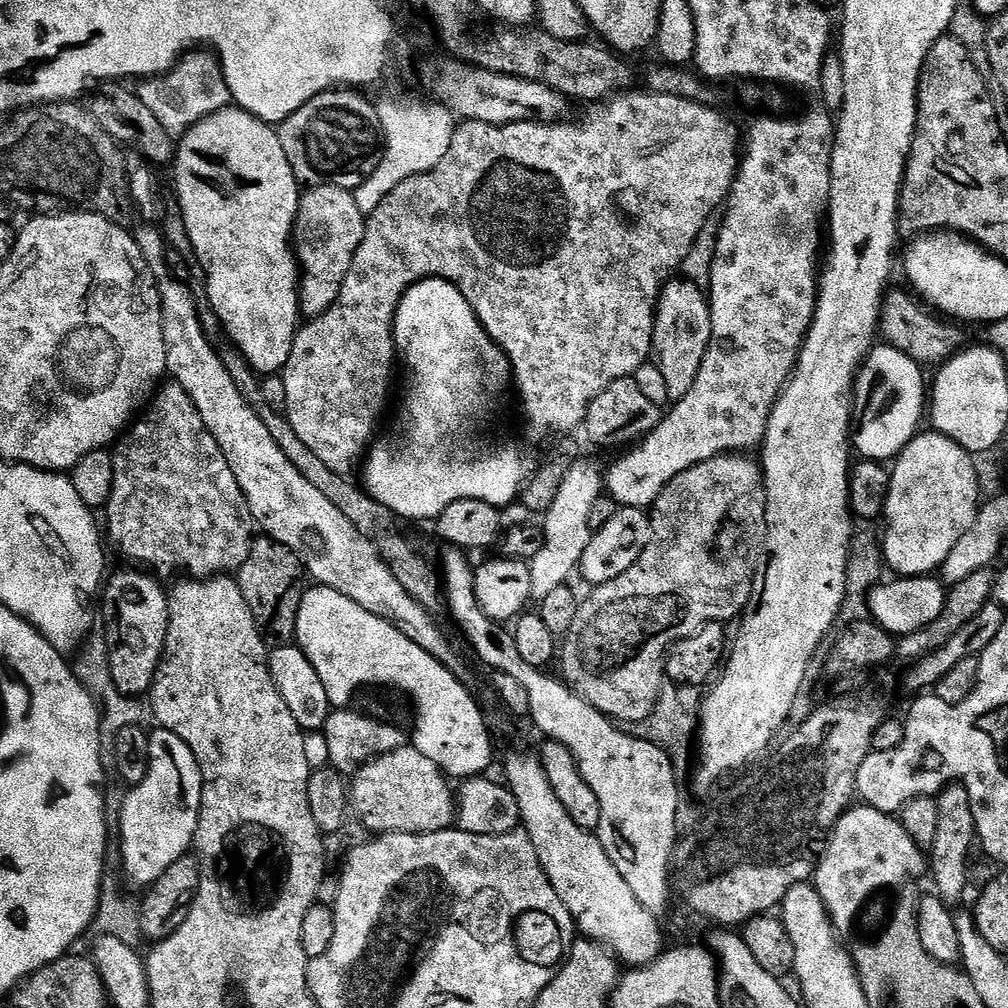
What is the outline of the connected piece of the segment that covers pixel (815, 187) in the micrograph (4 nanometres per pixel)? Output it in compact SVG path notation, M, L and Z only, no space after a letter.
M819 110L820 112L808 112L805 116L800 116L797 120L775 120L774 117L768 116L772 114L764 114L761 120L756 120L748 128L748 140L743 141L742 144L742 155L740 157L740 166L736 170L736 177L732 183L732 189L728 192L728 199L726 201L726 207L722 212L721 228L720 233L717 234L717 246L716 253L712 259L712 269L710 270L710 278L712 279L710 285L710 307L712 310L712 333L710 334L710 346L706 350L706 354L702 358L702 366L698 370L698 374L694 378L694 386L690 386L690 394L686 394L686 398L675 401L667 409L669 412L665 411L663 413L660 425L656 427L652 432L649 432L647 436L643 437L635 446L629 447L628 453L625 456L620 456L612 465L609 466L608 472L606 468L606 492L607 495L611 496L613 500L616 501L617 505L626 508L643 508L645 510L651 509L652 503L659 498L662 494L662 490L673 480L678 478L678 474L682 474L686 470L690 470L694 466L698 466L702 462L707 460L713 460L716 456L726 456L729 454L740 454L745 450L752 450L748 448L759 449L764 443L764 435L768 429L768 419L772 413L772 407L776 405L776 400L780 397L780 393L784 391L784 385L788 383L790 377L792 377L792 371L796 369L796 359L800 356L800 347L804 345L804 338L808 335L808 327L812 324L812 315L816 312L816 293L818 291L818 264L816 268L816 254L821 253L822 244L820 248L820 236L822 240L822 221L825 219L826 213L828 211L828 199L830 198L830 182L832 181L832 141L836 139L836 128L834 127L834 120L827 111Z

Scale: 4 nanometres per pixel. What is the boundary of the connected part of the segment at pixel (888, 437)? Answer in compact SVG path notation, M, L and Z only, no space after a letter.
M887 346L873 347L860 365L856 374L854 385L854 431L850 440L860 451L859 455L865 460L891 461L900 455L901 450L917 435L920 424L920 415L926 412L926 384L924 388L924 376L921 365L915 364L902 350Z

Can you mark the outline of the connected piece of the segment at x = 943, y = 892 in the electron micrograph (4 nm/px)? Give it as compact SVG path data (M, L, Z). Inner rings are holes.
M959 782L943 788L939 796L935 797L935 802L938 806L938 830L930 846L932 884L936 887L933 888L935 895L945 902L953 902L962 899L968 888L968 855L972 852L972 844L974 848L977 843L974 810L970 796Z

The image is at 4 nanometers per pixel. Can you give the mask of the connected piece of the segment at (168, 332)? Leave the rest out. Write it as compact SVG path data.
M142 226L135 233L143 260L156 279L160 298L160 313L163 320L163 341L166 343L167 375L178 383L195 404L202 415L206 428L218 444L235 481L248 503L253 521L265 537L277 540L290 549L300 560L300 566L317 585L330 590L338 590L350 602L358 602L362 610L390 622L414 646L426 650L435 660L440 660L447 668L459 669L460 660L452 649L450 641L444 637L442 629L432 618L433 613L424 608L394 578L390 566L380 559L376 543L368 539L332 505L311 482L306 482L298 470L282 454L278 442L270 435L270 430L262 422L251 404L247 404L234 380L220 360L217 349L203 332L200 322L200 308L191 290L182 282L174 280L168 273L168 247L164 237L153 227Z

